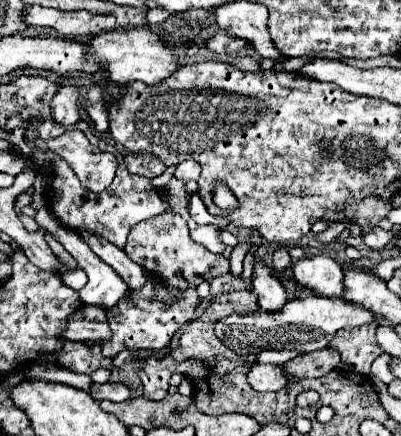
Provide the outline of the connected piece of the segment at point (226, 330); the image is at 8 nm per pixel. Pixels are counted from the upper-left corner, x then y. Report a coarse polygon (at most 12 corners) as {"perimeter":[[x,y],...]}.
{"perimeter":[[336,297],[220,319],[234,353],[318,351],[336,331],[380,321]]}

